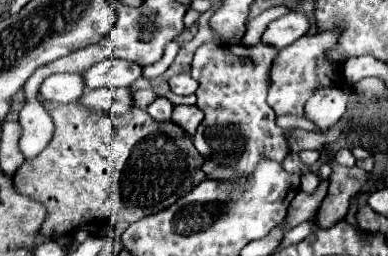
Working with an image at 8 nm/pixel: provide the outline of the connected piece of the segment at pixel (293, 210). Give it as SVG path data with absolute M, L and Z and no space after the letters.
M323 180L321 186L313 192L313 194L305 194L305 192L299 192L293 200L291 200L291 206L287 210L287 216L289 216L289 230L301 222L305 222L305 218L313 218L323 202L323 198L327 196L327 182Z

